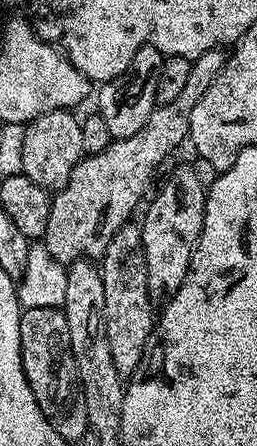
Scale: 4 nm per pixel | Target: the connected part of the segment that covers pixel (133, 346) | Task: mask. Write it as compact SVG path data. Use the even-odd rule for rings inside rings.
M138 223L122 224L117 234L113 234L113 242L109 242L101 257L101 271L105 282L105 334L109 334L109 351L113 353L113 366L117 366L120 376L127 378L137 370L149 334L157 323L157 312L149 298L143 229Z

